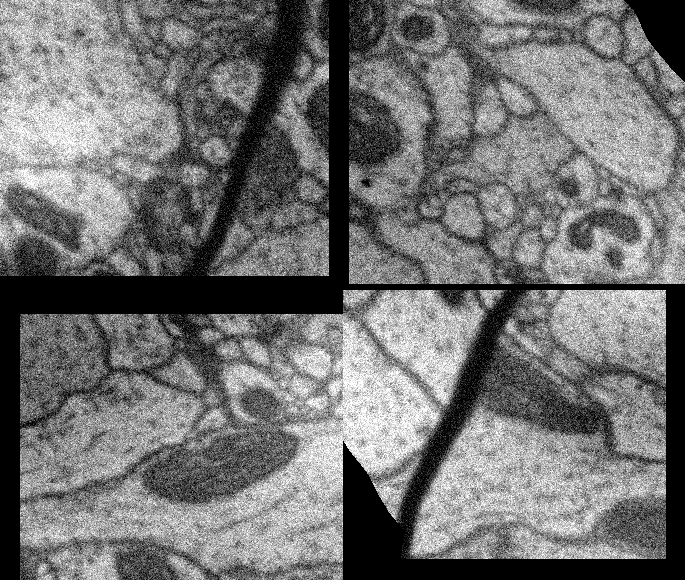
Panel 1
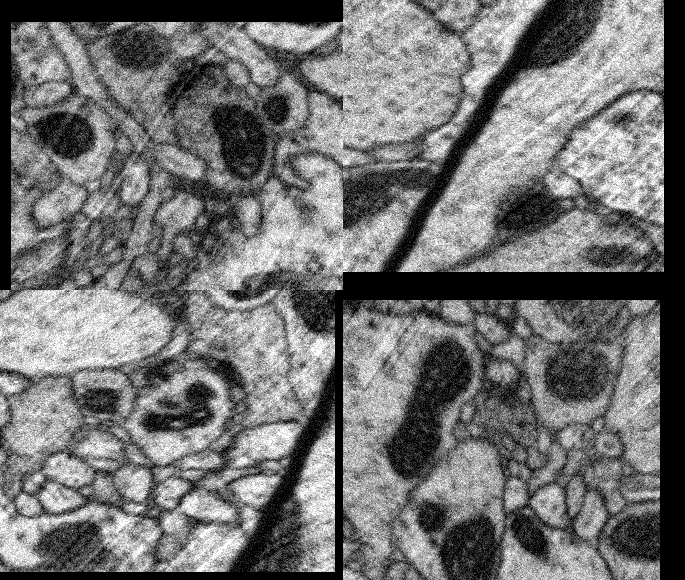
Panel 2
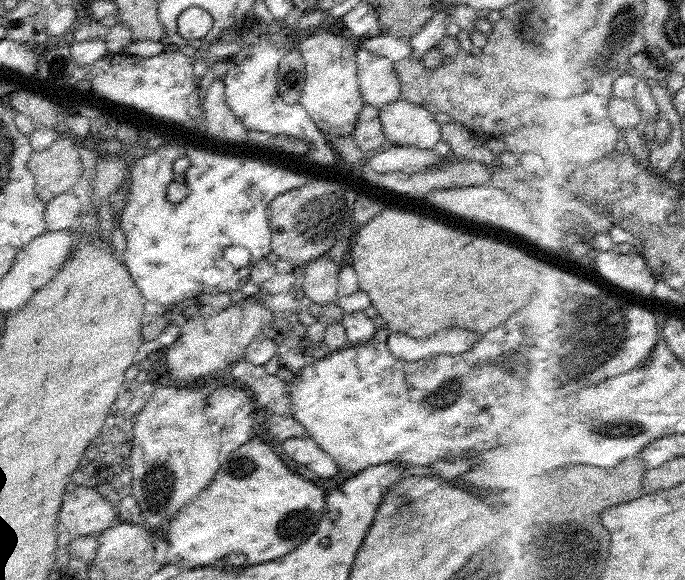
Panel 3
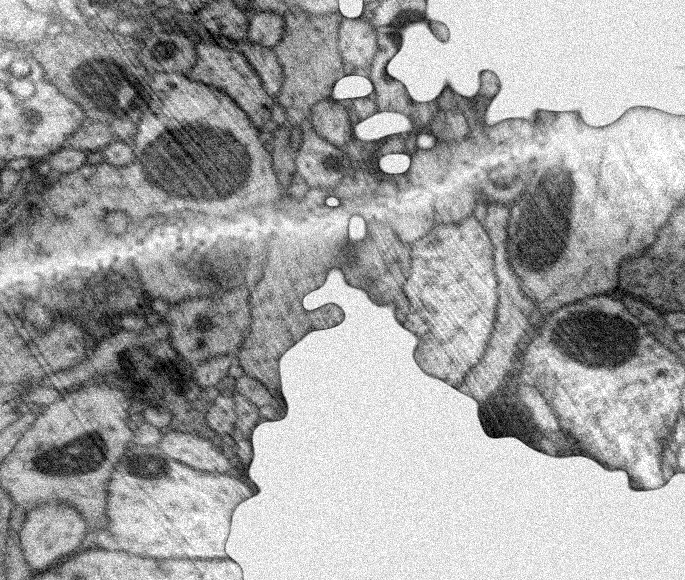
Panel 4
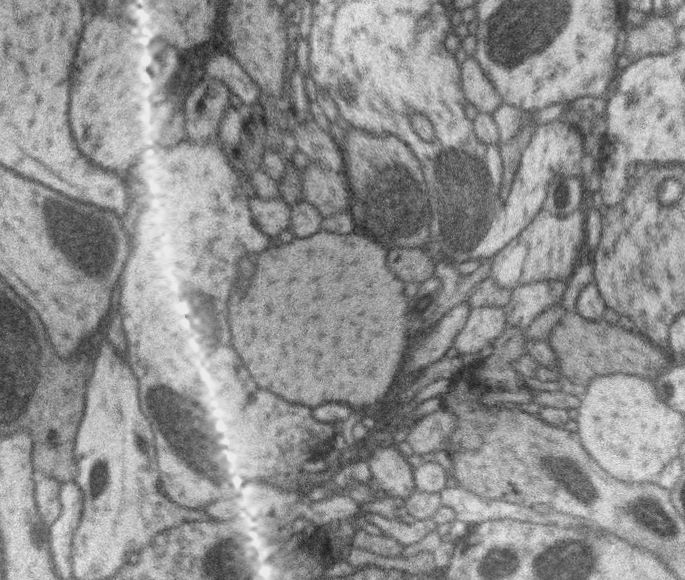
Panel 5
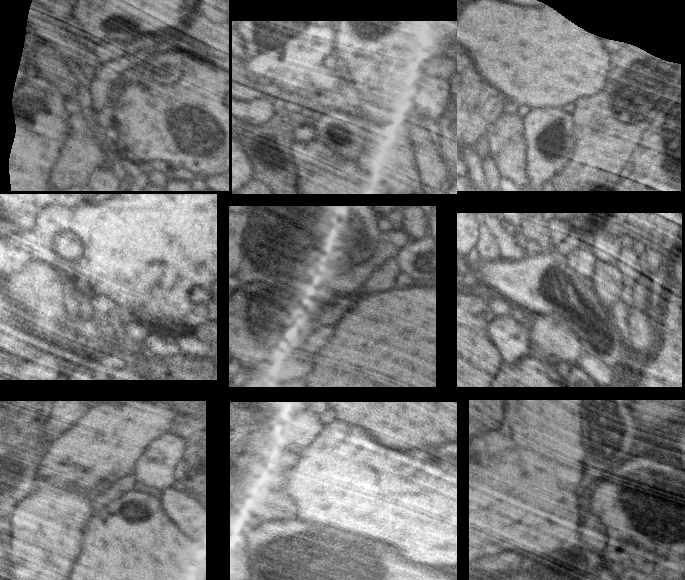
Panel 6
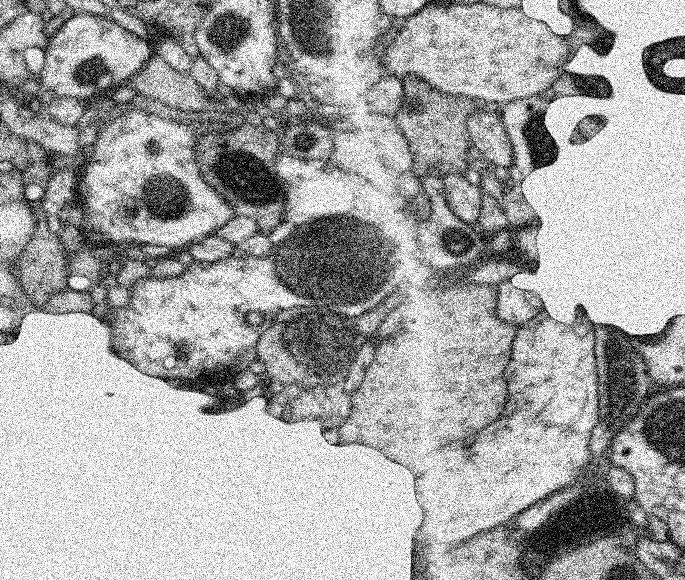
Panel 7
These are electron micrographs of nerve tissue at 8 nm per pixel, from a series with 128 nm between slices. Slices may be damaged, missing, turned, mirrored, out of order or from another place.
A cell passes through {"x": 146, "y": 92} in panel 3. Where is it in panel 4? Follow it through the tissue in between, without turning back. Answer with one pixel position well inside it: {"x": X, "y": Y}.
{"x": 1, "y": 126}

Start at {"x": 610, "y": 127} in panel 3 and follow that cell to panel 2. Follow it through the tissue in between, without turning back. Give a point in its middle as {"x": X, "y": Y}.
{"x": 179, "y": 526}

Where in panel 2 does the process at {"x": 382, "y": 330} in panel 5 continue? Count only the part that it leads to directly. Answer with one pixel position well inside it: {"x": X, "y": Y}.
{"x": 368, "y": 69}

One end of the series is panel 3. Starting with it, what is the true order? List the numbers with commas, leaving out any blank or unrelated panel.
3, 5, 6, 7, 4, 1, 2

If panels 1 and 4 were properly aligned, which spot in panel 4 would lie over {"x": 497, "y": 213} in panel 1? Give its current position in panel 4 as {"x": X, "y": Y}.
{"x": 334, "y": 133}

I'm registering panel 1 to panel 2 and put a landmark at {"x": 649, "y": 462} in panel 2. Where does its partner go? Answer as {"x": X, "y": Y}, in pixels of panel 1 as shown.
{"x": 562, "y": 329}

